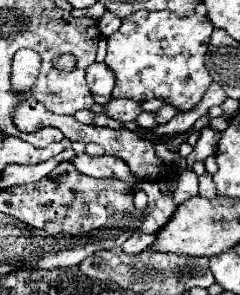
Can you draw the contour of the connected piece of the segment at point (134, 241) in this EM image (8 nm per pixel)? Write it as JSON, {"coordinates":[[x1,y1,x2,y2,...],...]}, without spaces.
{"coordinates":[[140,230,132,232,132,236,122,244,122,250,128,254,138,254,142,250,146,250,150,244,154,242,154,234,144,234]]}

